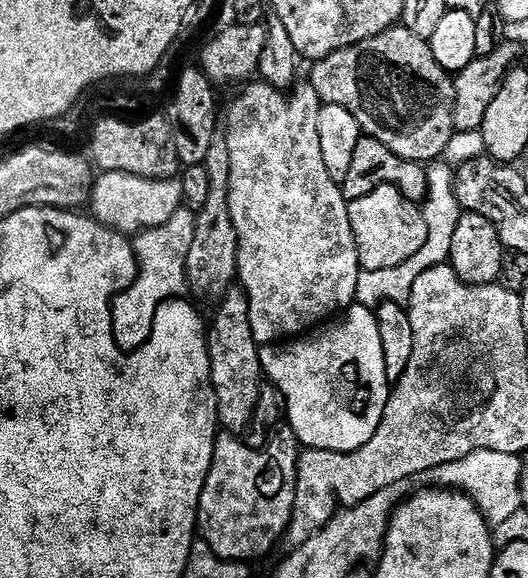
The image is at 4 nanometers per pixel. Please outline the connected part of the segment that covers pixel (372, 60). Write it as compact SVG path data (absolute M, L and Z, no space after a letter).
M396 26L369 38L360 44L337 50L323 60L314 61L309 77L312 88L317 90L323 104L345 106L353 118L357 118L363 136L371 136L381 142L393 154L403 160L434 162L446 153L455 135L453 106L455 105L455 81L433 58L428 41L417 38L408 28Z

